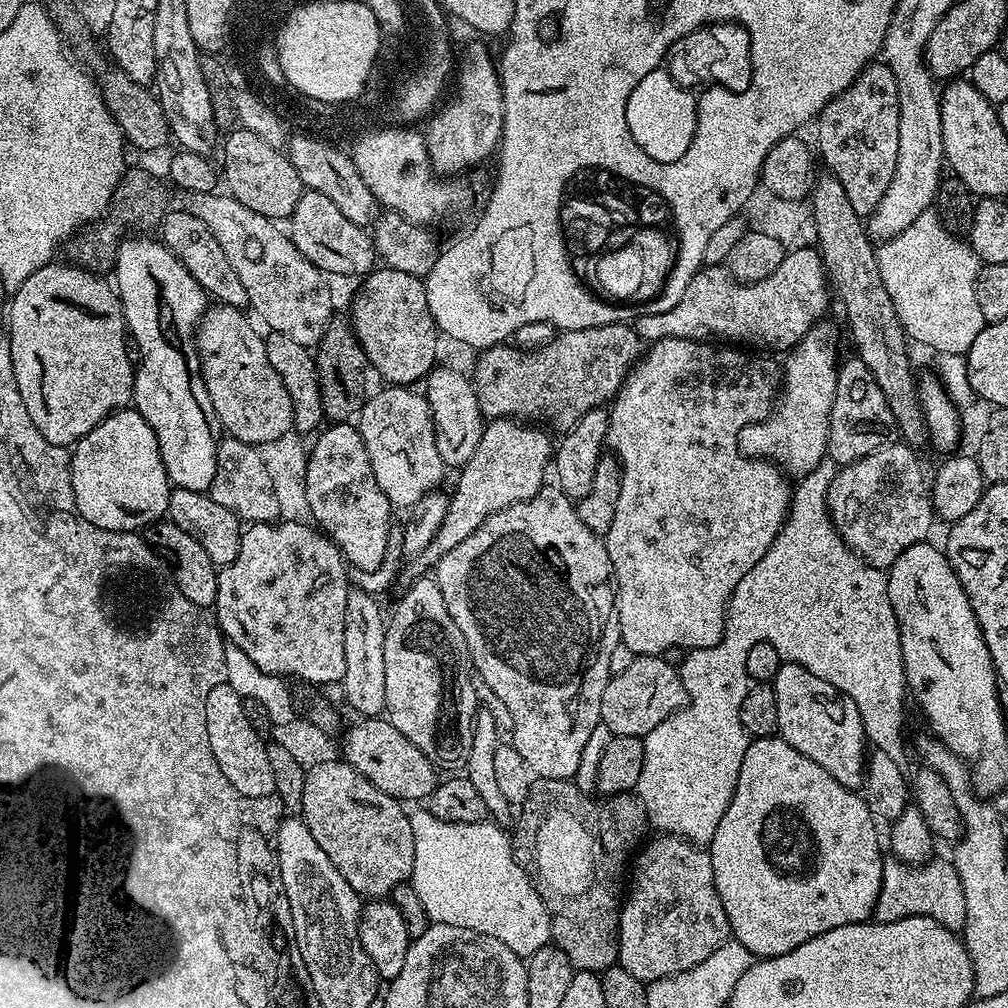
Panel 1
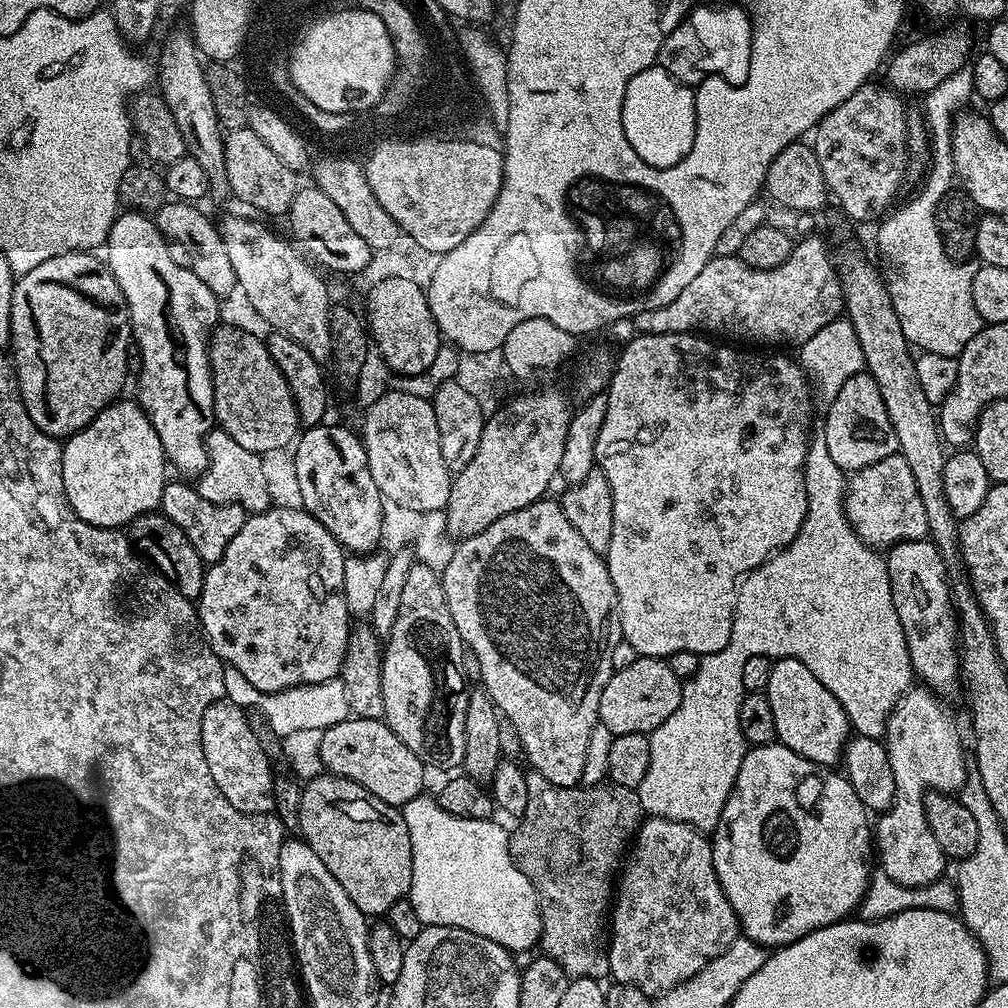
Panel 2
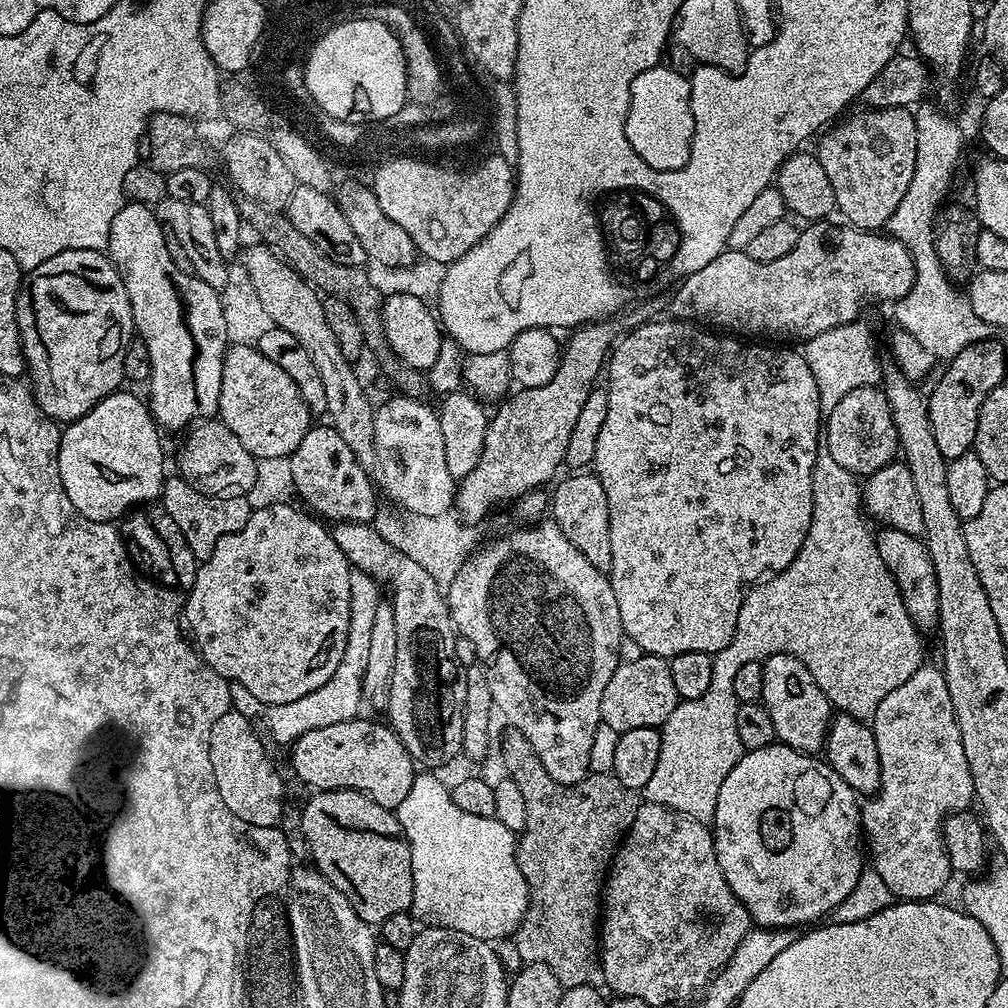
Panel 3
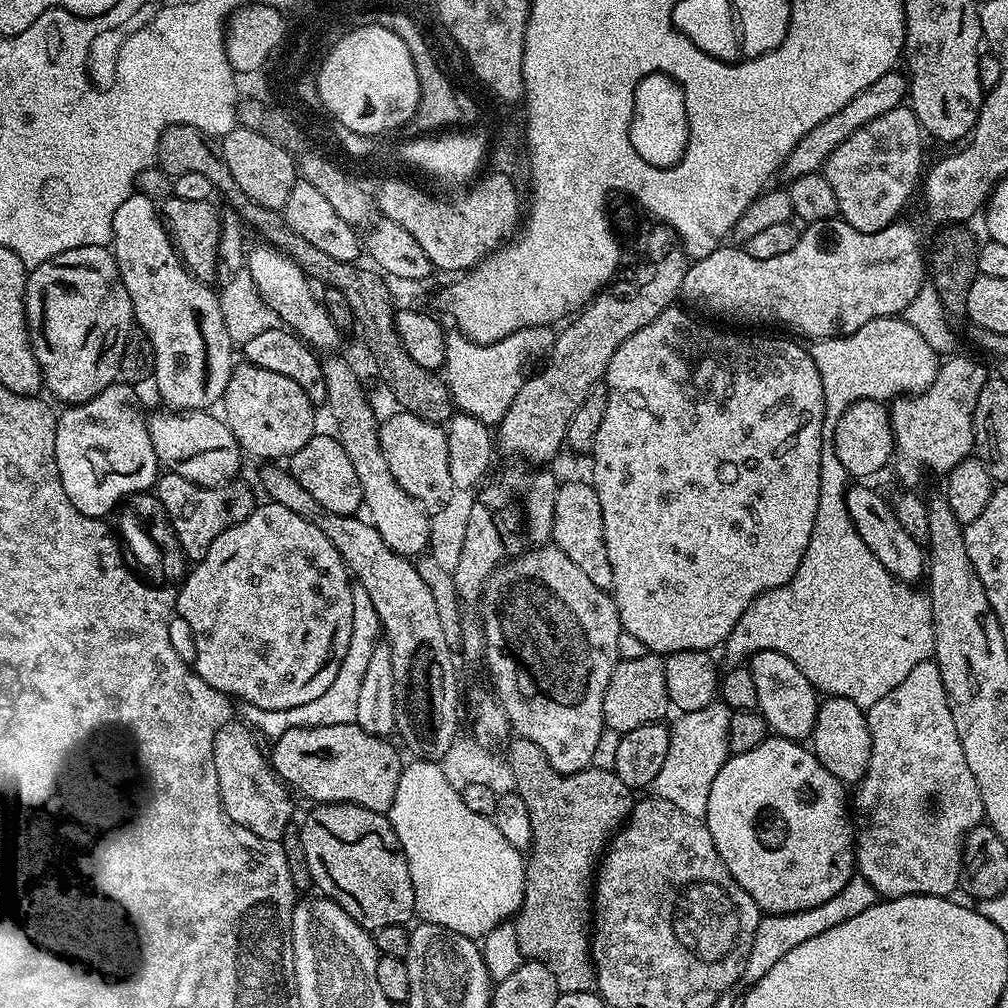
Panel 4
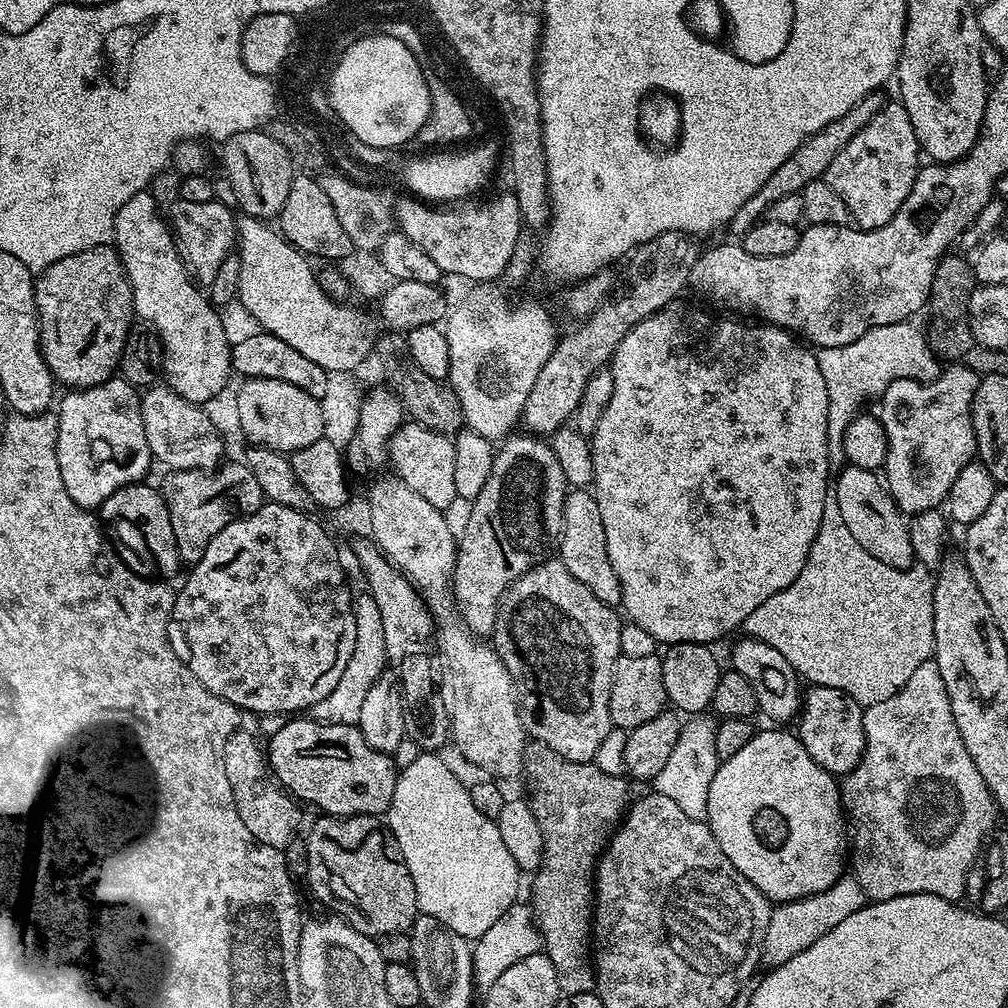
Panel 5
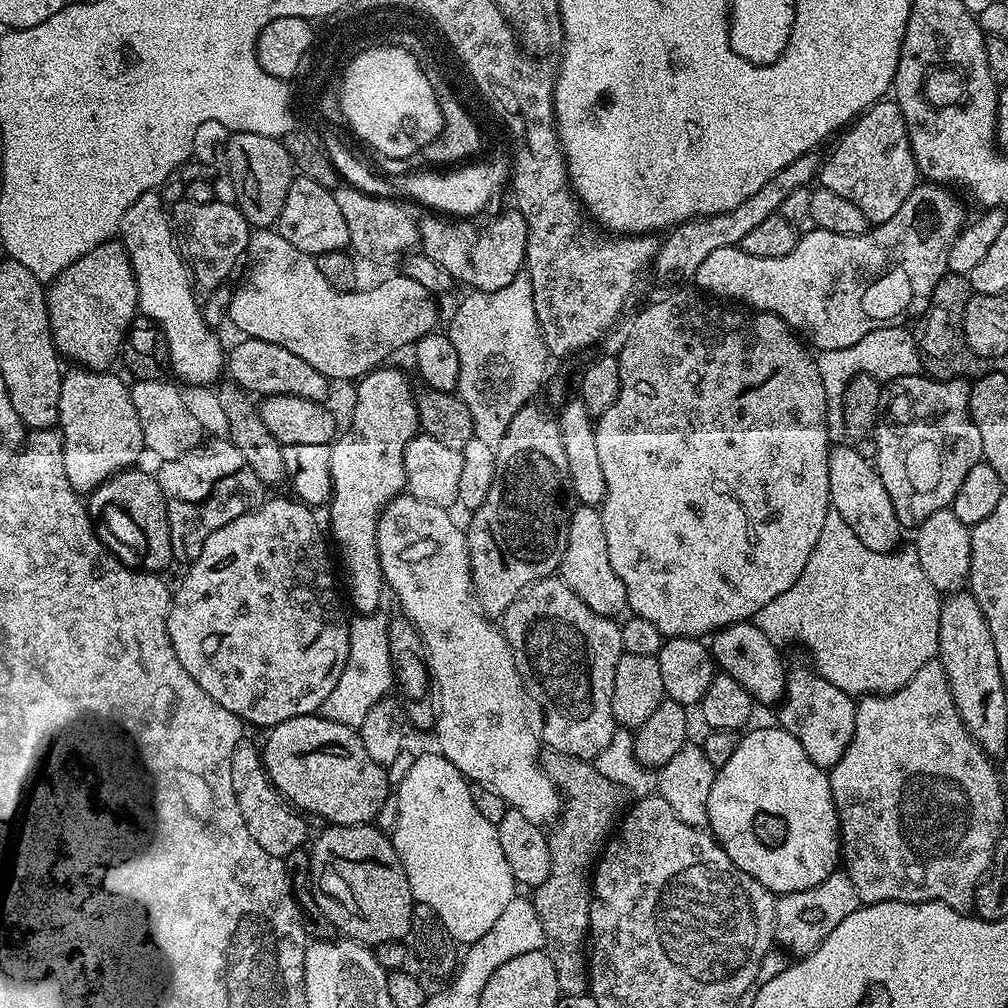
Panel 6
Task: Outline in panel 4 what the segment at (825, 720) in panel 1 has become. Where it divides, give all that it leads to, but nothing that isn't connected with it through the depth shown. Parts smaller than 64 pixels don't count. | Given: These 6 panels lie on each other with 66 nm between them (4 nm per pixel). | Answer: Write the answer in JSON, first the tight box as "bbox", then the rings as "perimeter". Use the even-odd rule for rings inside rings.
{"bbox":[747,650,818,741],"perimeter":[[[774,650],[754,653],[747,670],[754,678],[754,686],[758,686],[756,708],[769,729],[785,740],[807,741],[814,730],[818,693],[806,674],[802,674],[802,670],[798,670],[798,666],[794,666],[786,654],[778,654]]]}

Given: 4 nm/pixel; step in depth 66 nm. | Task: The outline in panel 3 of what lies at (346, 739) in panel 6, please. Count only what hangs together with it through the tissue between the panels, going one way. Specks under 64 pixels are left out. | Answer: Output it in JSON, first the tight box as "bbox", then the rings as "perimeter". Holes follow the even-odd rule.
{"bbox":[290,719,418,810],"perimeter":[[[364,719],[334,722],[334,726],[322,726],[322,730],[310,730],[310,734],[302,734],[302,738],[290,745],[292,768],[302,783],[309,784],[309,789],[329,792],[349,788],[366,794],[374,802],[378,802],[378,806],[394,810],[402,802],[402,798],[410,794],[410,786],[416,780],[418,768],[400,737],[387,723],[375,724],[372,720]]]}

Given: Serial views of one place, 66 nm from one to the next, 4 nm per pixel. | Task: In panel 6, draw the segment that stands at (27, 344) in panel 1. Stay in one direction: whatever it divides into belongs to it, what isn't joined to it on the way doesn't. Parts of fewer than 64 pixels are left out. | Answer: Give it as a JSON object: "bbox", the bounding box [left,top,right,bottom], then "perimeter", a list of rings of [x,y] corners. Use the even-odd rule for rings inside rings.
{"bbox":[46,239,138,370],"perimeter":[[[119,239],[108,240],[102,246],[94,246],[94,250],[82,254],[78,262],[74,262],[51,281],[46,295],[52,341],[56,343],[56,350],[65,361],[72,360],[68,362],[89,370],[104,370],[115,356],[117,359],[121,355],[124,338],[138,315],[138,290],[128,251]]]}

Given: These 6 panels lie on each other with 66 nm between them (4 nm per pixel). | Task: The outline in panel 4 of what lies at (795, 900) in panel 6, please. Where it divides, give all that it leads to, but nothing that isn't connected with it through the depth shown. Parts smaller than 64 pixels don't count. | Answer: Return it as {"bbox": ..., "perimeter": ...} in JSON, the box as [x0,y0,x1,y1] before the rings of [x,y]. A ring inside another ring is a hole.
{"bbox":[742,874,878,986],"perimeter":[[[853,874],[850,882],[846,882],[846,886],[842,886],[842,890],[838,890],[838,894],[830,898],[830,902],[822,902],[822,906],[814,906],[810,910],[790,914],[761,915],[755,921],[756,929],[752,932],[752,953],[749,954],[748,960],[746,956],[742,964],[743,983],[746,982],[745,985],[748,986],[758,983],[762,974],[769,972],[780,959],[786,958],[790,950],[795,950],[797,946],[802,946],[802,942],[830,930],[830,926],[839,926],[840,923],[846,922],[846,918],[854,918],[854,914],[862,914],[862,910],[870,910],[870,906],[876,903],[878,897],[874,886],[870,886],[870,882],[866,882],[864,876]]]}

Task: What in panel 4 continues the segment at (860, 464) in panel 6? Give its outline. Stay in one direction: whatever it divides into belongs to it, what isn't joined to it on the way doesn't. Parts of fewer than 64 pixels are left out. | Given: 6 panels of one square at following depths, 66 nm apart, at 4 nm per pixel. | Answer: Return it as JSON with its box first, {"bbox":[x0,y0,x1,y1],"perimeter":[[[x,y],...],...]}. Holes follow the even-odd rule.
{"bbox":[846,487,926,585],"perimeter":[[[849,487],[846,494],[846,510],[854,522],[854,530],[858,530],[858,538],[866,542],[870,554],[890,570],[890,574],[903,584],[915,585],[916,580],[923,581],[926,576],[926,548],[921,541],[906,534],[906,526],[898,522],[896,509],[888,504],[872,488]]]}

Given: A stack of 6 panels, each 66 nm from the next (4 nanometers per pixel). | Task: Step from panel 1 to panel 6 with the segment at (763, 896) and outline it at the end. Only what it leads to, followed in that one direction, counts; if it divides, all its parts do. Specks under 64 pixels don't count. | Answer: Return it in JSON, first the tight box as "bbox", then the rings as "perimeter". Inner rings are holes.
{"bbox":[708,726,842,894],"perimeter":[[[779,726],[773,728],[756,728],[745,731],[738,742],[738,750],[734,750],[734,755],[730,757],[721,768],[716,769],[714,786],[710,786],[710,798],[708,799],[708,823],[711,835],[714,837],[721,850],[746,874],[753,876],[762,886],[766,886],[774,894],[783,894],[786,892],[801,892],[810,890],[810,886],[818,886],[818,882],[826,882],[832,872],[837,871],[838,865],[842,860],[842,849],[840,846],[840,819],[834,806],[834,798],[830,794],[830,782],[828,781],[828,772],[823,768],[814,766],[802,750],[798,738],[794,738],[790,733]]]}

